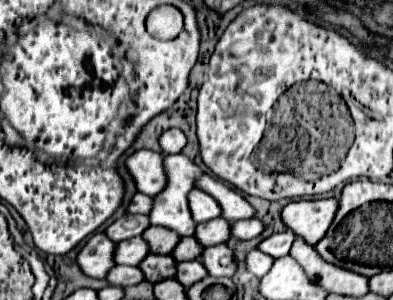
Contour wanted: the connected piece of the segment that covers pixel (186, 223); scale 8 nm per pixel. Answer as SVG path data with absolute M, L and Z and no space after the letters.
M183 154L165 156L165 170L167 188L155 196L155 206L149 214L151 224L171 228L179 236L195 236L197 222L191 220L191 210L187 208L187 192L195 188L195 180L205 172Z

